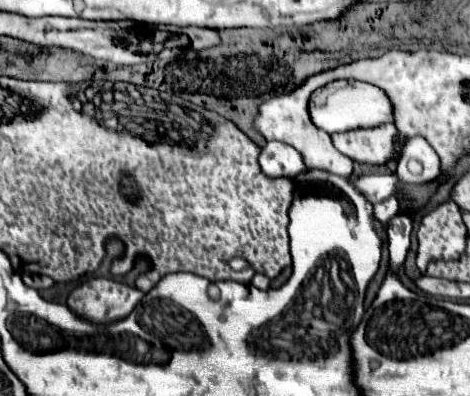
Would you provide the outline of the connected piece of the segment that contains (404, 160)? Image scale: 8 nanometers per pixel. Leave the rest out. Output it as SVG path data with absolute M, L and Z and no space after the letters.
M408 138L406 150L397 162L396 175L404 184L430 184L442 176L440 158L424 138Z

